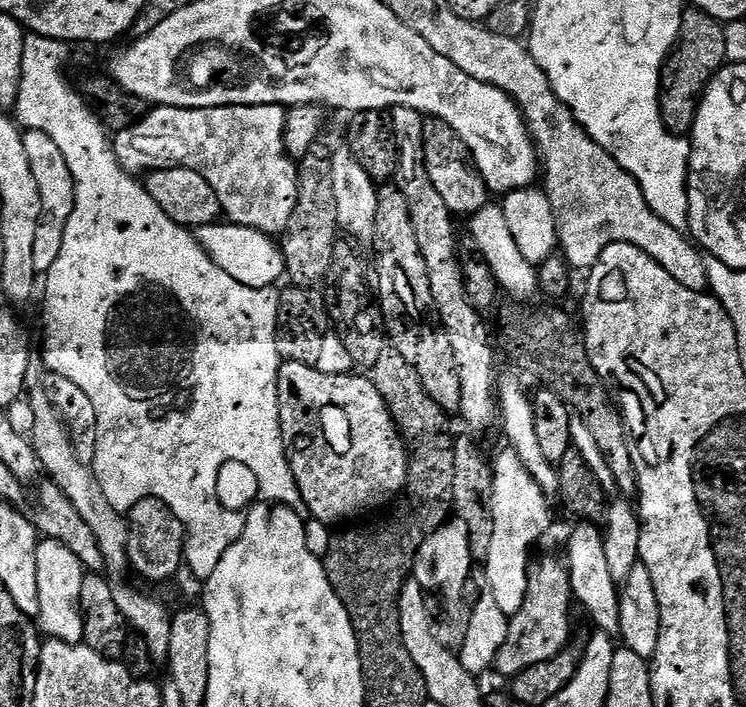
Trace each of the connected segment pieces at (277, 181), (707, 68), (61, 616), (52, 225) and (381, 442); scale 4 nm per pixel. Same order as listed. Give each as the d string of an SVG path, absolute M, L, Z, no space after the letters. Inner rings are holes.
M282 104L226 106L225 108L165 108L163 106L156 106L145 115L143 120L137 120L134 126L115 133L114 147L116 149L116 157L119 158L121 166L127 172L140 174L140 171L143 173L145 170L155 170L157 168L189 168L198 174L202 174L202 178L206 178L206 182L210 182L210 186L214 186L214 190L220 199L223 215L231 223L241 224L247 228L256 228L260 232L267 232L269 234L283 234L288 231L288 223L294 214L296 203L302 191L301 169L298 167L297 161L288 155L286 142L284 141L284 135L287 130L287 118L288 112Z
M685 7L680 23L680 39L665 60L664 70L660 73L660 99L665 117L672 118L680 112L681 126L684 130L691 130L708 83L725 67L727 60L724 24L700 8Z
M41 539L36 553L38 554L39 627L45 637L61 640L67 644L81 643L84 638L84 619L80 613L80 595L86 575L84 566L61 540Z
M25 131L24 145L26 146L26 156L30 158L30 168L34 170L34 178L38 181L38 192L42 194L42 210L44 211L38 226L38 238L34 238L34 270L37 274L47 274L50 266L54 266L54 262L58 262L58 254L62 250L64 227L76 205L76 183L70 174L70 166L66 164L66 154L62 154L62 150L58 150L58 145L54 142L54 138L50 138L50 134Z
M284 360L278 374L278 406L288 465L292 467L305 509L312 511L311 519L335 526L354 519L359 512L388 506L396 488L403 492L401 481L408 469L408 447L398 438L394 418L367 375L322 374L313 365Z

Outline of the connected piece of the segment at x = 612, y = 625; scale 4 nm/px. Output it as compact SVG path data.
M582 522L574 529L568 544L568 565L575 601L586 610L594 625L607 636L616 638L621 632L620 588L612 578L606 559L603 531L592 522Z

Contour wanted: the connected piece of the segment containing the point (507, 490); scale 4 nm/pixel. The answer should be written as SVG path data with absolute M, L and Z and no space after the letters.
M515 454L495 457L492 471L492 509L494 510L494 538L490 538L488 556L484 561L488 590L494 594L495 602L509 618L516 616L525 605L526 592L529 590L531 558L528 554L532 547L544 536L544 531L552 524L552 512L548 509L549 497L540 489L538 482L526 470L526 466Z

